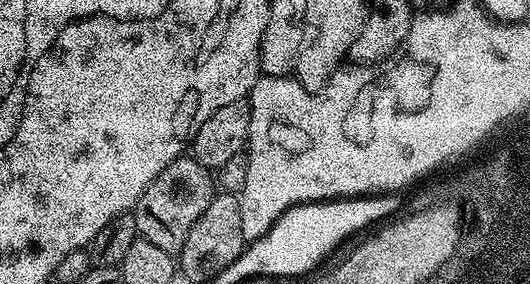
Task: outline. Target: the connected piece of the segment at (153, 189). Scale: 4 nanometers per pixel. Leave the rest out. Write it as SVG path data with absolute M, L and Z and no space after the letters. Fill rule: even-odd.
M182 155L163 167L154 181L141 190L135 201L137 232L144 240L155 243L162 251L180 254L187 239L187 231L207 211L215 192L215 177L210 170L204 169L191 155ZM214 185L214 186L213 186Z

